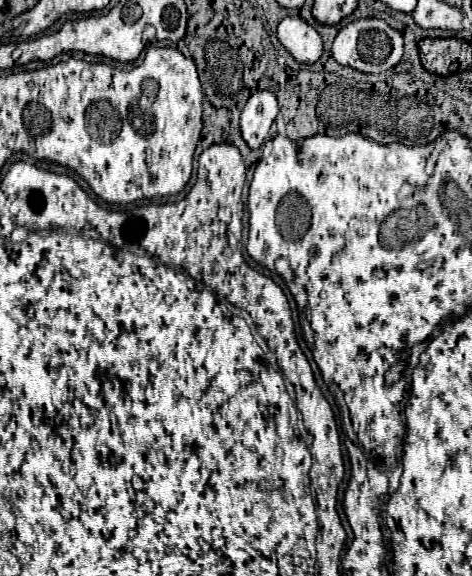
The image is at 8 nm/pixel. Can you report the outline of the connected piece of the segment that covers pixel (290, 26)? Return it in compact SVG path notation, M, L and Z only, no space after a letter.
M287 16L277 26L277 38L301 64L313 64L323 54L323 40L313 26L299 16Z

